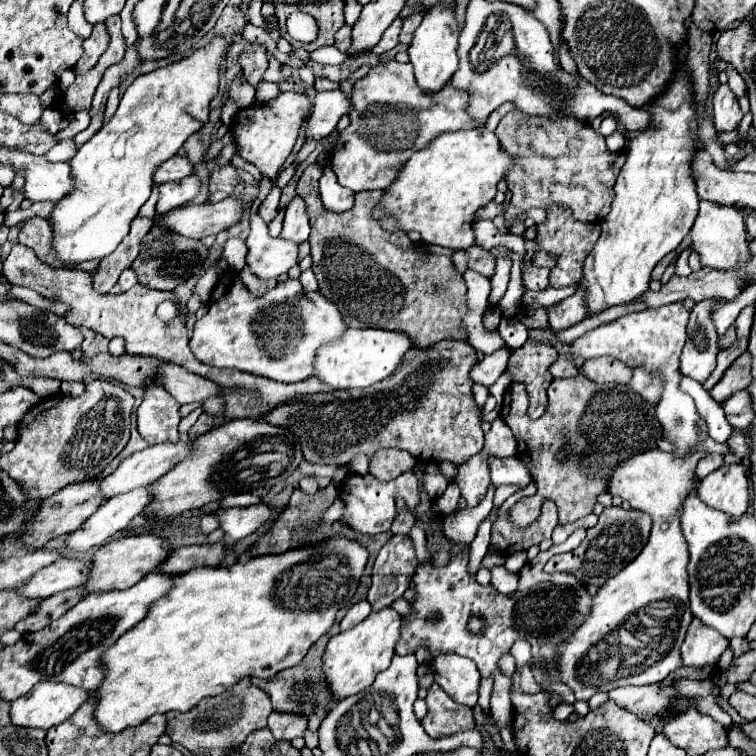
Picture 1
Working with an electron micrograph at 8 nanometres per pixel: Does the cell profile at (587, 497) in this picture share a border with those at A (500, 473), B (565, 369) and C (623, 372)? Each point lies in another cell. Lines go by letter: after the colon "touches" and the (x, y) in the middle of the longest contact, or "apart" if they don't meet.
A: touches (526, 467)
B: touches (567, 377)
C: touches (601, 383)

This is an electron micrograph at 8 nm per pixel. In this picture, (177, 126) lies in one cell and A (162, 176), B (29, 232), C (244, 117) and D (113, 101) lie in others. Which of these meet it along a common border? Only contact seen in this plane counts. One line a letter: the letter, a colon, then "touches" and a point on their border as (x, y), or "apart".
A: touches (159, 164)
B: touches (51, 242)
C: apart
D: touches (114, 112)

